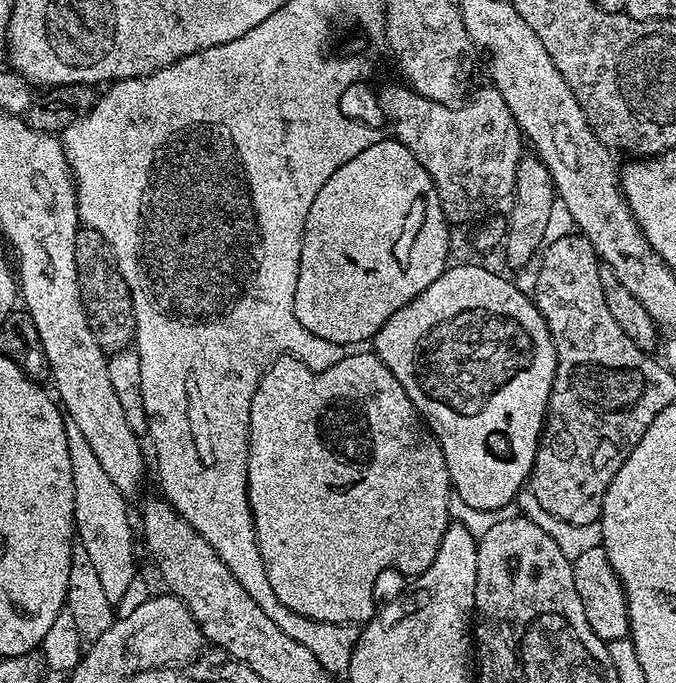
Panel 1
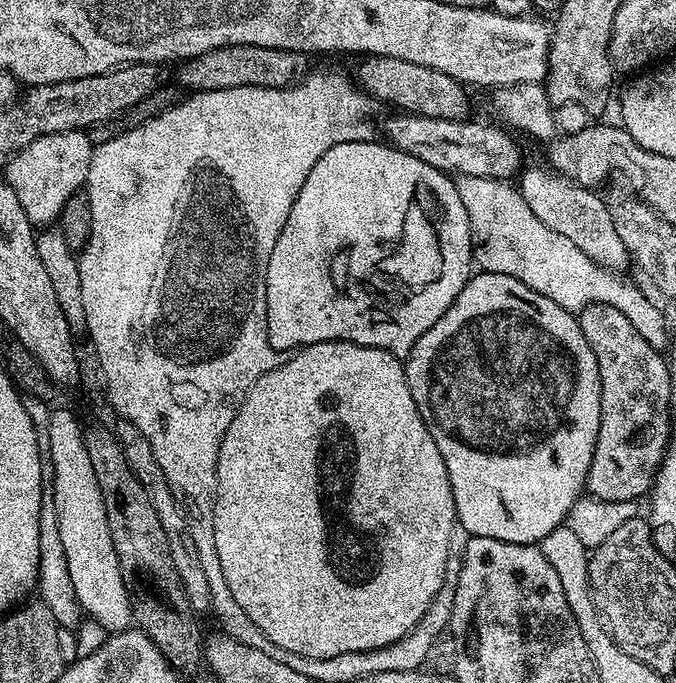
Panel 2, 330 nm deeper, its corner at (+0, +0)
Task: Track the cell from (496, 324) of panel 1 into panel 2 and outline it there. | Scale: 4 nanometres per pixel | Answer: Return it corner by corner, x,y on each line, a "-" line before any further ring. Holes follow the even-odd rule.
477,271
469,275
466,286
462,286
458,298
454,298
452,305
444,310
442,318
438,318
438,322
434,322
434,326
430,326
430,330
426,330
418,342
414,342
406,357
404,373
410,394
414,394
414,402
422,418
428,421
428,429
432,431
438,446
438,454
442,454
442,462
446,462
446,474
450,474
450,486
454,490
456,518
469,536
498,538
511,544
536,546
542,538
546,538
546,534
550,534
550,530
561,527
567,521
570,506
574,506
574,502
580,499
588,483
590,458
594,452
600,421
598,362
575,315
566,314
558,302
550,302
550,298
545,296
540,297
534,290
530,290
530,286
518,282
518,278

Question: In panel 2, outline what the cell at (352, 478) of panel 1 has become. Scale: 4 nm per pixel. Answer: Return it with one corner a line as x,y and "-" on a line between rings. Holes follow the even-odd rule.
349,340
307,344
251,384
234,414
234,422
230,422
230,430
226,430
222,438
216,467
216,501
212,504
214,550
218,550
222,575
226,577
226,586
230,586
230,594
234,594
234,602
246,610
246,618
250,618
274,646
302,654
302,658
334,658
334,654
390,646
390,642
398,642
398,638
418,626
422,614
426,614
434,602
434,594
442,590
446,558
453,547
450,530
454,530
458,522
454,490
450,486
450,474
446,474
446,462
442,462
442,454
438,454
438,446
428,429
428,421
422,418
414,394
410,394
404,366
401,357

